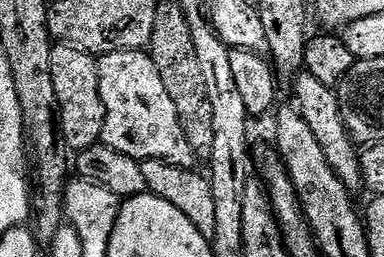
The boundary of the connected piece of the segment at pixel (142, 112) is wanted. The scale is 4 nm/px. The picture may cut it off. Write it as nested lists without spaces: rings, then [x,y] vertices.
[[[146,51],[111,52],[98,57],[101,102],[105,102],[102,143],[138,160],[164,160],[173,166],[195,168],[196,156],[177,118],[177,109],[161,82],[161,74]]]

